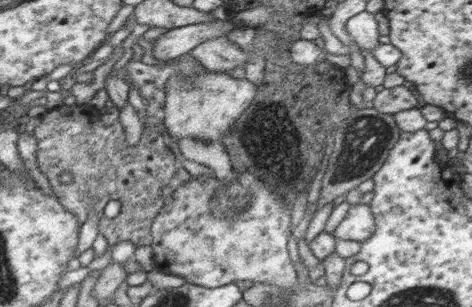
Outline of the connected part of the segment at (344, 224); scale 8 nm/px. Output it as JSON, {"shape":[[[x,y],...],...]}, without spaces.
{"shape":[[[358,204],[349,208],[333,235],[337,240],[354,240],[363,243],[375,232],[376,223],[369,205]]]}

